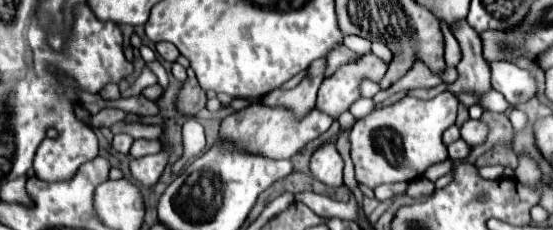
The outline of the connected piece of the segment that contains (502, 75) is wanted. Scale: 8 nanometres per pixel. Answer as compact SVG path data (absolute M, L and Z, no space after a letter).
M495 61L491 67L491 85L509 101L511 107L527 103L537 95L537 79L527 71L507 61Z

